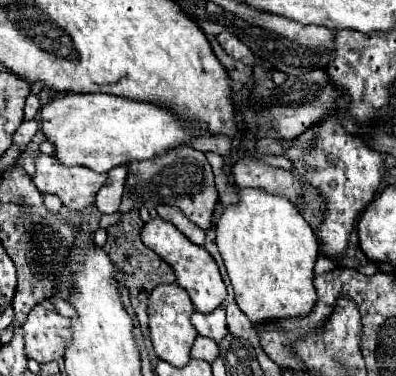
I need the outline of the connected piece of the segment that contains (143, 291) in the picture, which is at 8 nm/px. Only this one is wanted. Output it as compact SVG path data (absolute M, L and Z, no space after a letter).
M129 210L127 214L123 214L121 224L113 224L107 230L107 244L103 246L105 252L109 254L109 258L113 260L113 264L121 270L121 284L129 290L131 294L131 304L133 310L141 322L141 330L143 334L149 338L149 326L147 326L147 298L151 294L151 290L159 284L173 284L175 282L175 274L171 270L171 266L167 262L163 262L155 252L151 252L143 242L141 242L141 228L143 228L143 220L139 218L139 210Z

